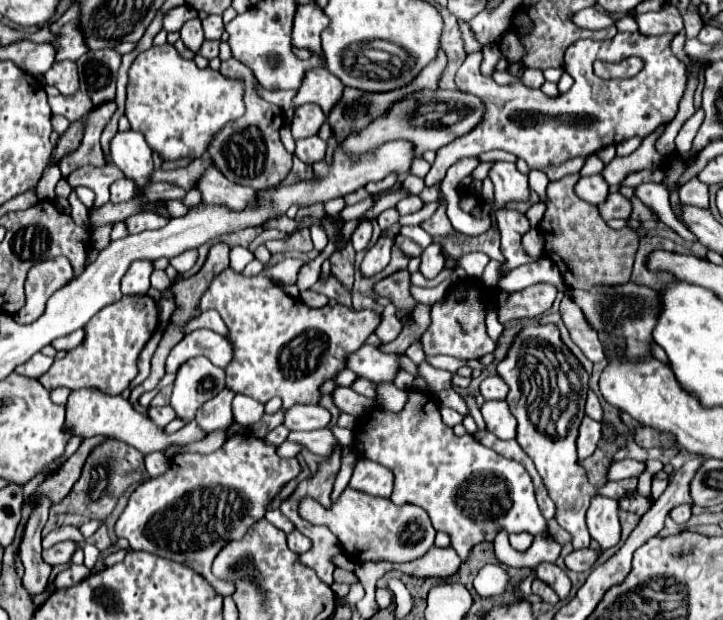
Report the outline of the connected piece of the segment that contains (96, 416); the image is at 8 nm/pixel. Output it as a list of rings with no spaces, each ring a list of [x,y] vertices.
[[[77,390],[69,394],[67,400],[67,430],[71,436],[81,436],[81,438],[93,438],[93,436],[113,436],[119,438],[143,454],[151,452],[163,452],[169,446],[187,446],[195,440],[201,440],[205,432],[199,430],[195,422],[185,424],[181,430],[167,434],[163,428],[155,426],[149,418],[141,416],[139,412],[133,410],[133,406],[123,400],[121,396],[109,396],[109,394],[95,394],[95,390]]]

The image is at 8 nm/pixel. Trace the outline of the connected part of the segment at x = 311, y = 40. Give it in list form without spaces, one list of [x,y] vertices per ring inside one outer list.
[[[315,2],[297,6],[295,24],[293,24],[293,36],[291,42],[295,48],[307,48],[313,56],[323,58],[321,50],[321,32],[329,26],[327,16],[321,12],[321,8],[315,6]]]

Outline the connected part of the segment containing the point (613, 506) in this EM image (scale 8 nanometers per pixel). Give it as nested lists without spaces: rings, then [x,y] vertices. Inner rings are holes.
[[[595,496],[587,510],[587,528],[591,538],[599,542],[601,550],[615,546],[621,540],[619,502],[611,498]]]

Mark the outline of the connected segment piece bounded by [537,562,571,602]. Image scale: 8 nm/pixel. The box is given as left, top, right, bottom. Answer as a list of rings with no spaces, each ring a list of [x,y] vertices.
[[[547,562],[539,564],[539,566],[537,566],[537,578],[539,578],[541,582],[545,582],[547,586],[551,586],[551,588],[559,594],[559,598],[561,598],[563,602],[569,598],[571,582],[569,582],[567,574],[565,574],[561,568],[557,568],[555,564],[547,564]]]

